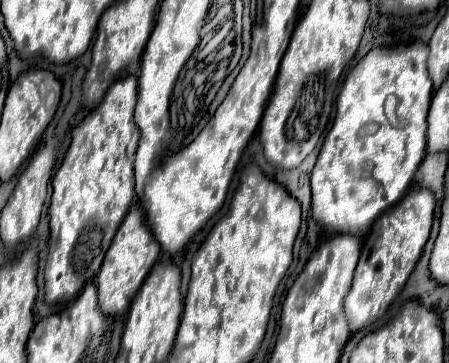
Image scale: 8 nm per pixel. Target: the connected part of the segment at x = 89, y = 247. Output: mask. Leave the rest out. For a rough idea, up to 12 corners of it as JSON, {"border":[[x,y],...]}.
{"border":[[138,79],[72,129],[46,303],[92,279],[134,197]]}

